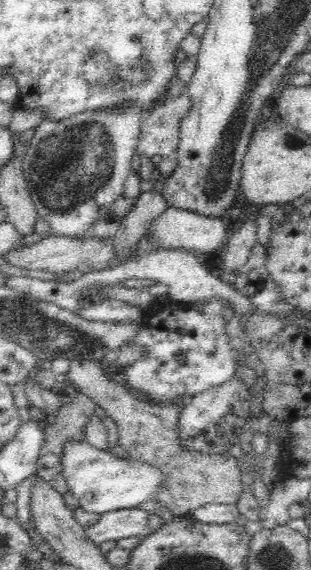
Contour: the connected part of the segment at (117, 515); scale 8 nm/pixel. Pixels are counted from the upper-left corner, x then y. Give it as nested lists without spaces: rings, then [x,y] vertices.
[[[138,507],[109,511],[98,516],[95,525],[84,527],[87,540],[94,545],[107,541],[150,534],[150,515]]]

